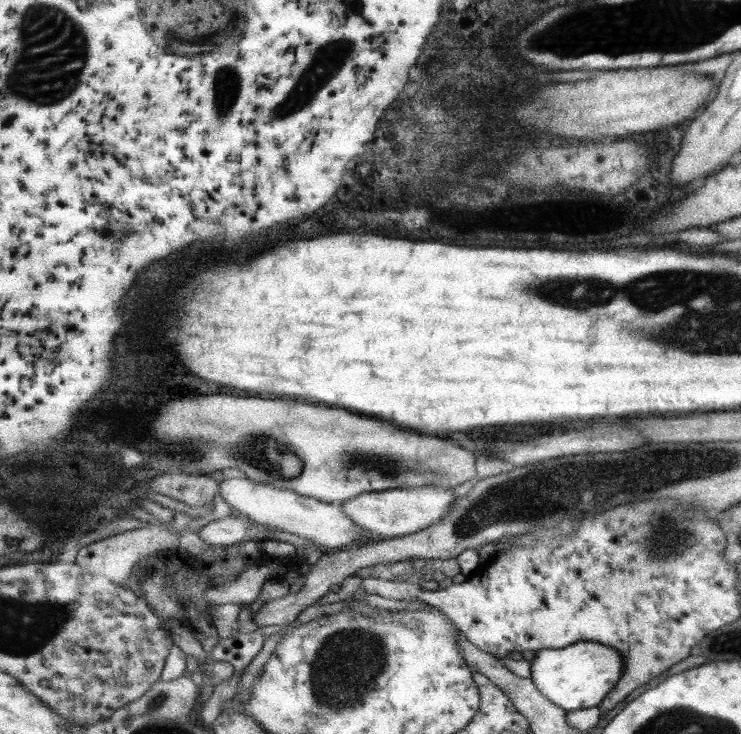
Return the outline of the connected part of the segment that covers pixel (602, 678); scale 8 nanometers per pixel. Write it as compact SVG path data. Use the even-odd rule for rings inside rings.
M580 641L558 649L542 649L530 663L536 688L552 703L566 711L599 706L624 672L620 651L594 641Z

